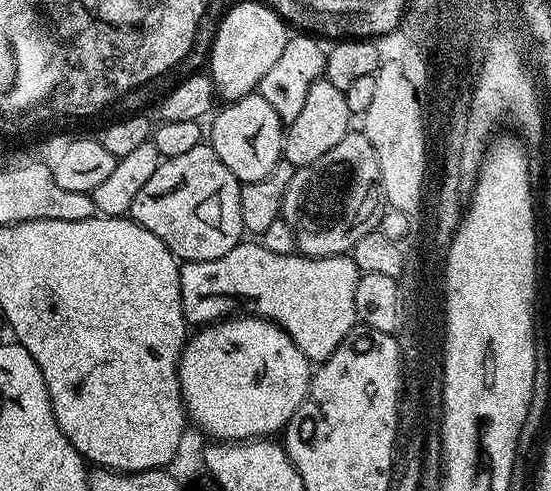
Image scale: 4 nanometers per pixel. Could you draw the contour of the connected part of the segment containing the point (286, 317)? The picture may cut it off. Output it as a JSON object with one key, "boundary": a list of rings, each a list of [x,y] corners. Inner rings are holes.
{"boundary":[[[241,242],[237,246],[233,246],[233,250],[229,250],[229,254],[221,254],[221,258],[213,258],[212,260],[188,260],[180,267],[179,281],[181,282],[181,306],[183,313],[187,319],[188,325],[206,326],[213,324],[217,320],[225,320],[236,314],[246,314],[249,316],[262,316],[265,320],[271,320],[278,326],[283,328],[289,334],[289,338],[293,338],[293,342],[302,350],[307,359],[312,362],[322,362],[329,358],[329,354],[333,354],[333,350],[337,350],[337,346],[345,338],[345,334],[349,334],[351,329],[356,327],[357,317],[355,314],[355,291],[357,290],[357,282],[360,278],[358,266],[351,261],[350,255],[341,256],[305,256],[302,254],[273,254],[273,250],[265,250],[265,246],[261,242],[251,242],[255,244],[247,244]]]}

